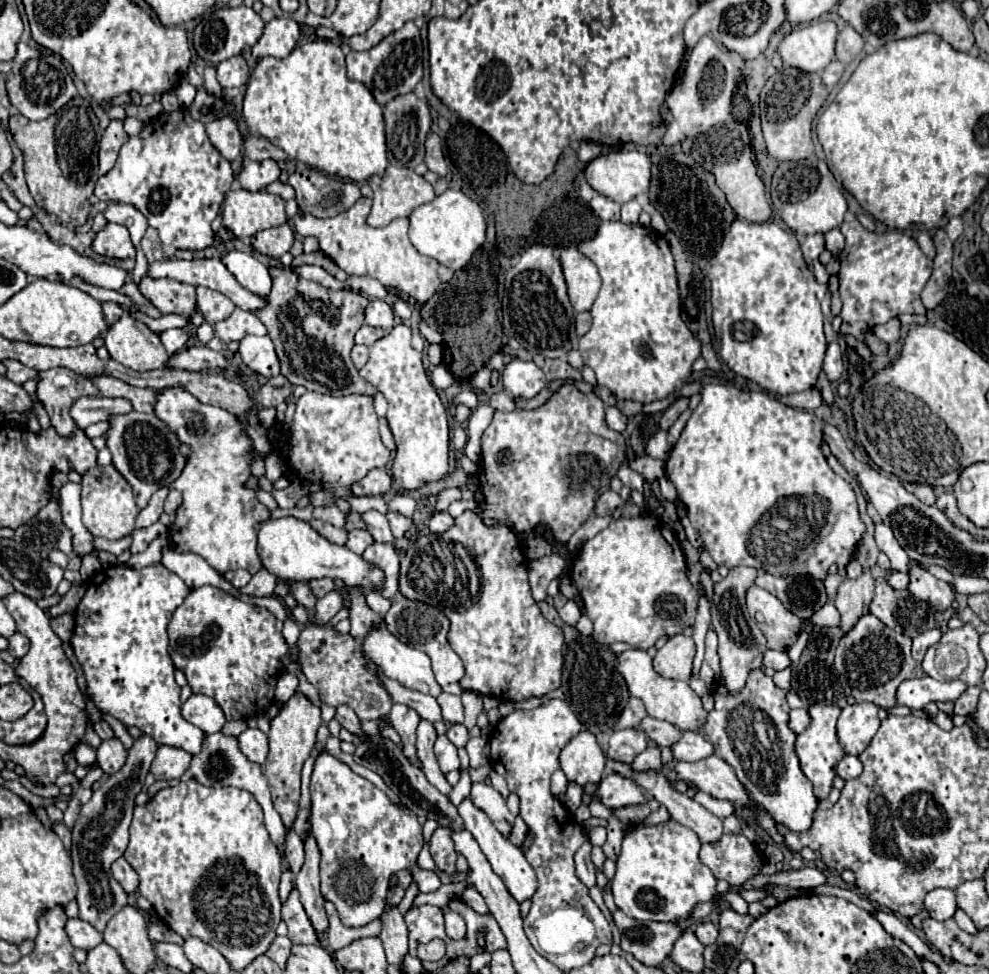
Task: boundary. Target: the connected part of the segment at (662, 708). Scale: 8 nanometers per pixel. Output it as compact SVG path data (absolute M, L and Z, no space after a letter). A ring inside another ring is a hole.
M628 649L618 655L618 671L626 679L626 685L630 689L630 695L638 697L644 701L648 715L654 719L664 719L664 721L674 721L684 731L698 729L702 727L702 721L706 721L706 711L702 709L700 697L690 689L688 683L684 681L670 681L660 677L654 667L652 667L652 657L648 651L642 649Z

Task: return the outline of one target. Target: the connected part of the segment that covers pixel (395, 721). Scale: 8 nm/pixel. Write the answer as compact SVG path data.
M394 705L390 711L388 721L392 723L392 727L398 731L400 739L402 739L402 753L404 757L412 763L422 767L418 755L416 755L416 727L420 721L420 715L410 709L408 705Z

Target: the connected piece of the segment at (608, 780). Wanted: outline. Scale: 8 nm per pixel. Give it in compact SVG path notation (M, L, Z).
M614 771L600 781L598 793L602 797L604 807L626 807L626 805L638 805L646 801L644 793L632 779Z

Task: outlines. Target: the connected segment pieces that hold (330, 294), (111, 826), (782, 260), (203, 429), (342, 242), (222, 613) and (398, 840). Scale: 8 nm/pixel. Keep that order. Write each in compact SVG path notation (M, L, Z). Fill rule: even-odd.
M270 267L270 275L274 285L268 295L268 305L256 315L266 325L276 347L282 375L292 385L302 385L316 393L376 395L376 387L358 375L358 369L350 359L354 333L364 325L368 297L352 289L328 289L278 267Z
M142 735L134 741L134 747L128 751L126 765L106 777L92 793L92 799L82 805L80 817L72 831L72 863L74 863L74 877L78 885L76 901L80 907L80 919L92 923L98 931L104 931L106 923L128 903L128 895L124 893L122 885L112 877L110 865L124 855L128 845L128 825L132 821L134 811L134 797L140 793L144 779L150 771L150 763L154 761L158 743L152 737Z
M734 221L722 241L720 251L710 261L708 277L712 283L712 315L714 319L720 319L722 331L718 347L720 359L734 373L758 383L770 393L790 395L814 387L826 353L824 315L820 309L826 287L814 279L812 271L802 259L802 251L794 233L788 233L770 221Z
M166 387L156 391L154 413L180 443L190 447L186 465L180 477L172 483L182 493L182 505L176 511L176 521L170 525L170 539L176 551L196 553L208 561L218 573L230 569L246 569L252 575L262 569L256 553L258 529L270 519L270 511L258 501L256 491L246 487L254 457L262 457L240 419L226 409L204 405L182 387Z
M360 197L352 209L330 217L316 219L308 213L298 211L294 217L294 229L298 235L314 235L320 241L320 249L348 275L368 275L378 279L384 287L394 287L418 303L426 303L438 289L440 279L436 275L438 261L426 255L420 255L408 239L408 219L394 219L386 227L370 227L366 217L372 209L372 199Z
M204 585L192 589L186 601L174 611L168 625L168 635L170 657L174 665L184 671L194 693L208 695L218 703L226 721L246 719L250 715L264 715L274 703L274 689L278 681L276 675L282 671L280 659L288 653L288 643L282 637L282 621L278 621L266 607L244 603L218 587Z
M322 749L314 761L310 793L312 793L312 817L310 817L312 835L318 841L318 849L320 849L320 857L322 857L320 859L322 895L324 895L324 899L330 899L336 905L340 921L344 923L344 927L364 927L382 915L382 909L386 905L388 879L394 873L398 873L400 869L412 869L414 881L418 883L422 893L436 891L442 885L434 871L424 871L416 865L416 857L424 845L422 825L416 821L416 815L410 813L410 809L394 805L374 783L356 775L346 763L332 757L326 749ZM326 813L338 813L346 821L346 825L350 829L350 837L346 841L332 839L332 829L324 819Z

